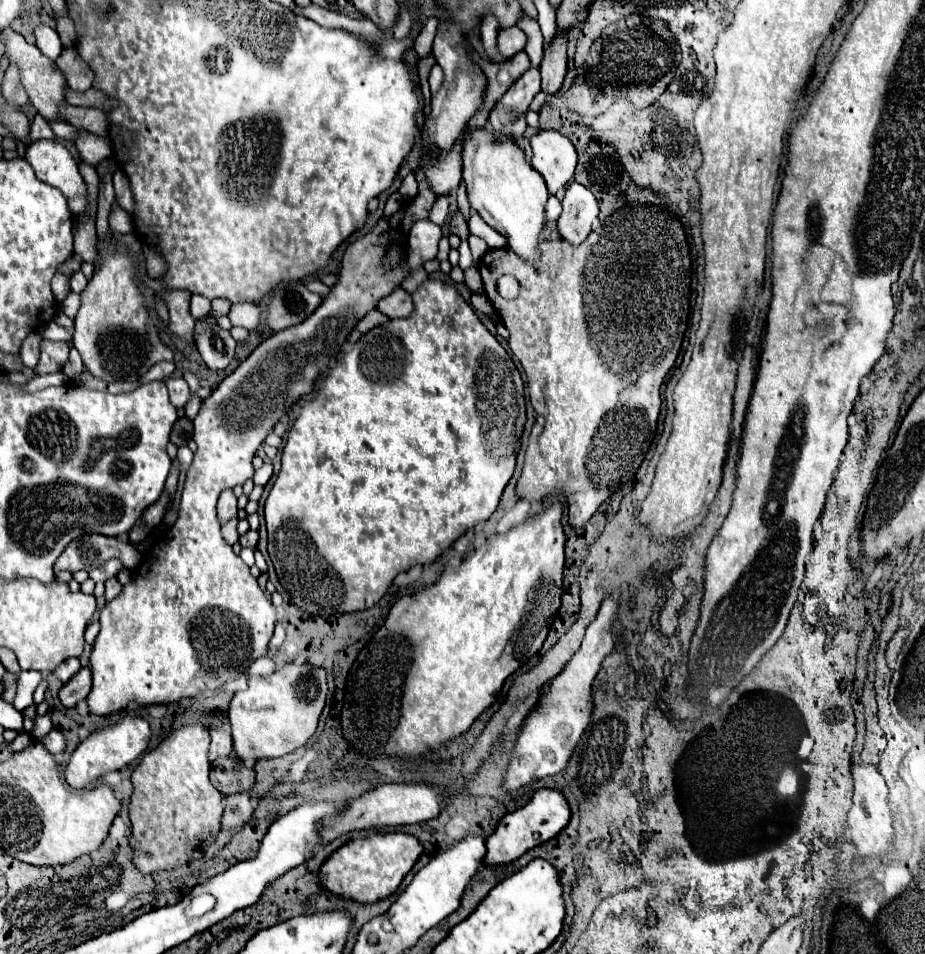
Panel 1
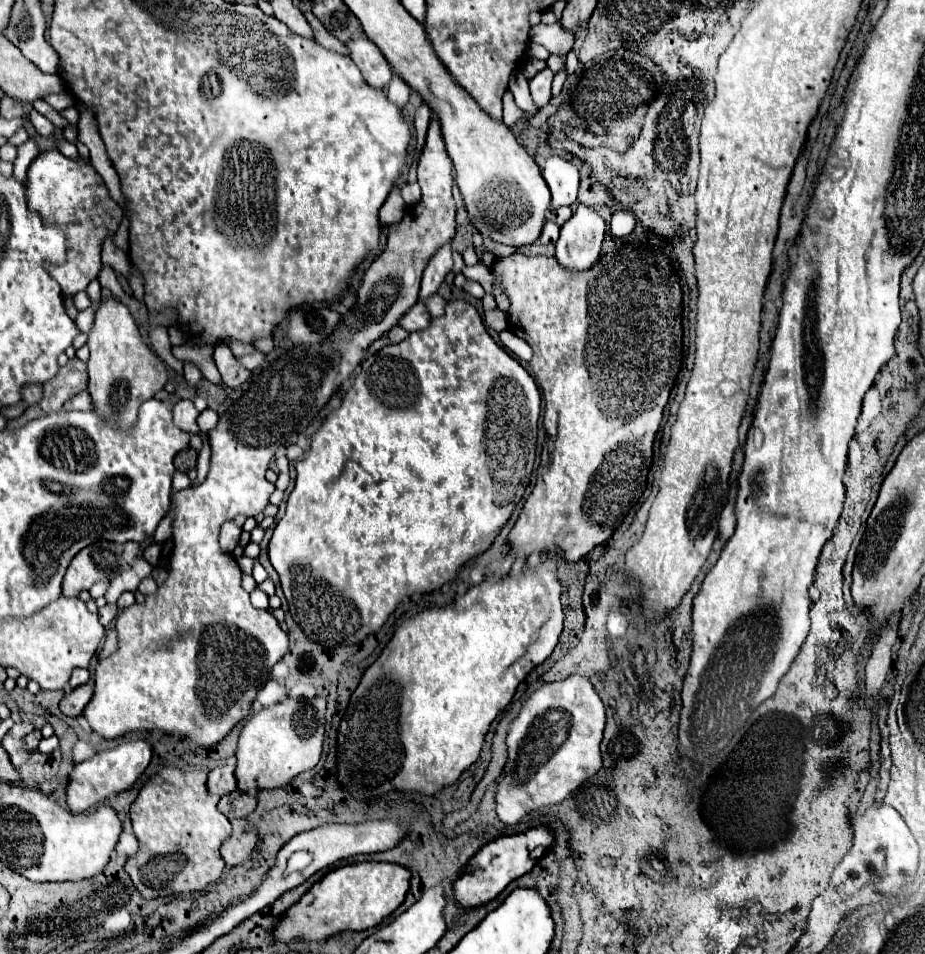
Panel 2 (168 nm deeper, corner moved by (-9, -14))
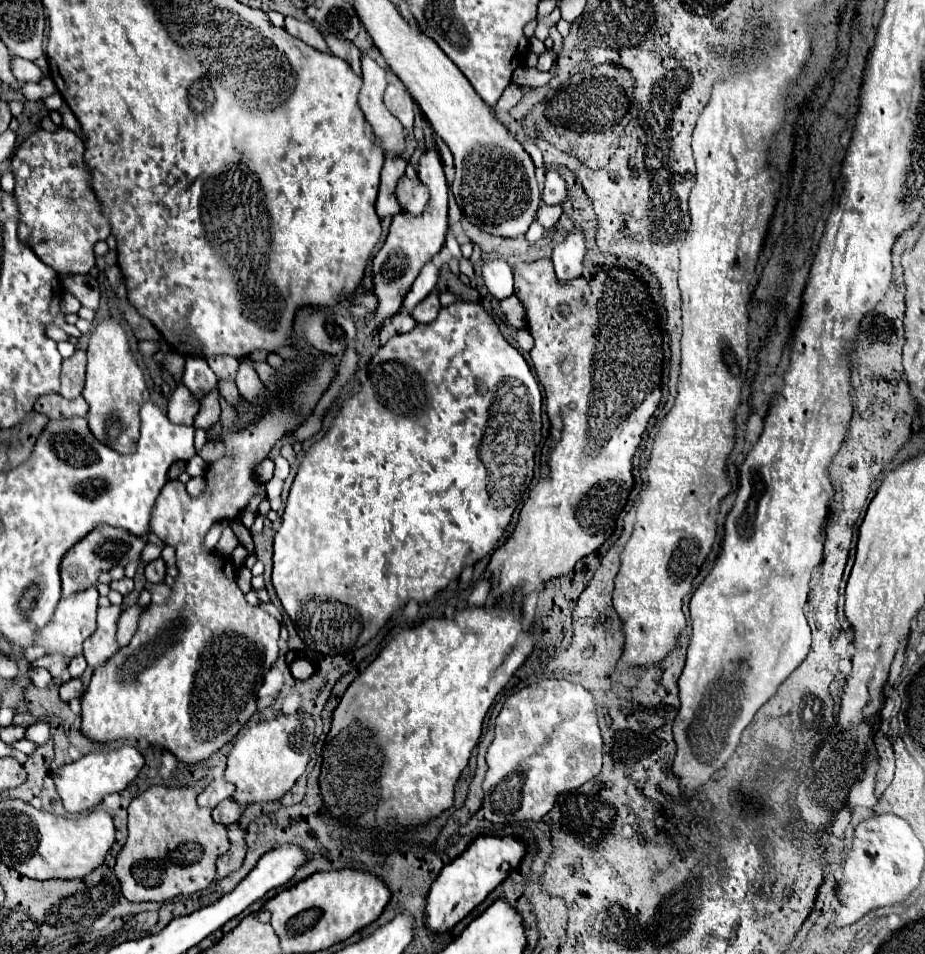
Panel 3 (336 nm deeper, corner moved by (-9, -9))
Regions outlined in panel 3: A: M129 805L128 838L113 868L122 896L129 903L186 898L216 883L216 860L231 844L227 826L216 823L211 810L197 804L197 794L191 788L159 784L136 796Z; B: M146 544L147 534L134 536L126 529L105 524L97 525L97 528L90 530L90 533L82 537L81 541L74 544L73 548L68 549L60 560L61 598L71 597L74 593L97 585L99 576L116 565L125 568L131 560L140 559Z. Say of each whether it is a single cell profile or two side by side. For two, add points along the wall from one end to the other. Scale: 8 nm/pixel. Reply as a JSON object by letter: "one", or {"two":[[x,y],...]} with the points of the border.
{"A":"one","B":"one"}

